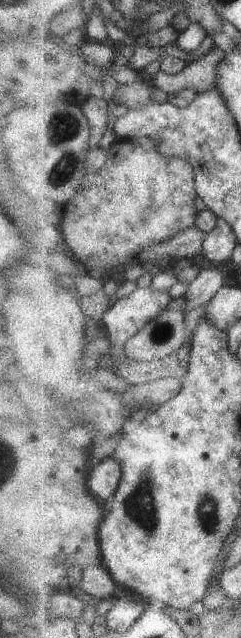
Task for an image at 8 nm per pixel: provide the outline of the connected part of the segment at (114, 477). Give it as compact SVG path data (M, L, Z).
M120 458L106 459L102 465L98 465L90 477L90 489L96 493L100 500L113 501L122 480L125 469Z

